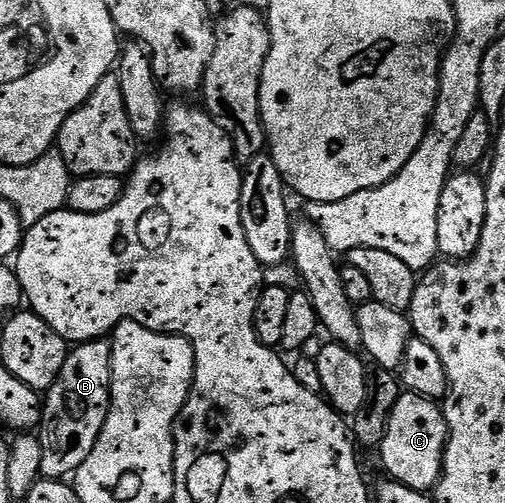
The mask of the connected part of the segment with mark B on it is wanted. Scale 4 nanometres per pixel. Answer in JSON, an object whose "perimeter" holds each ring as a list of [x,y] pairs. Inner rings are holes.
{"perimeter":[[[106,338],[77,343],[67,353],[60,376],[45,391],[42,402],[40,475],[55,480],[69,479],[88,460],[110,411],[112,380],[111,343]]]}

